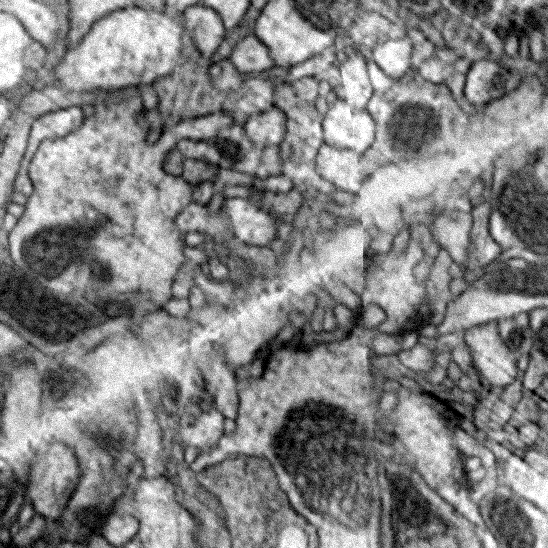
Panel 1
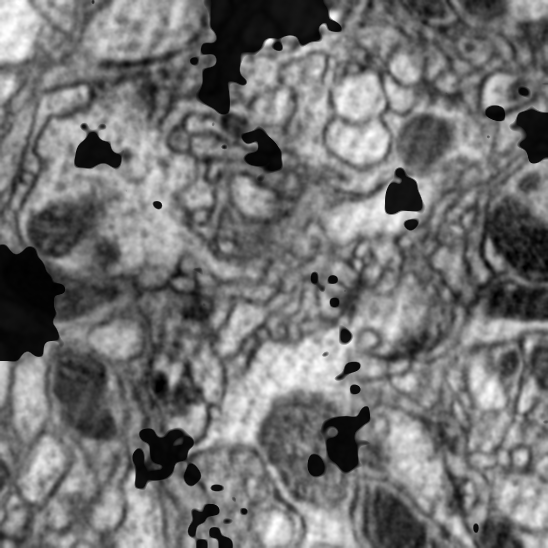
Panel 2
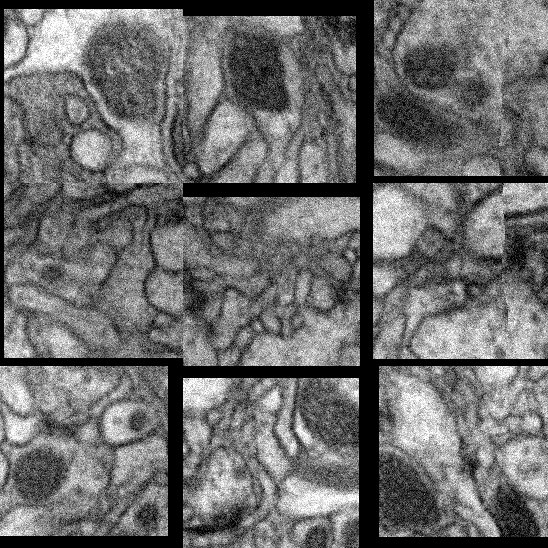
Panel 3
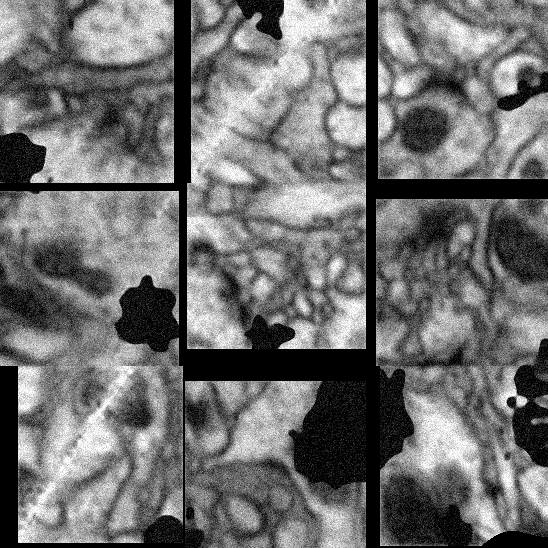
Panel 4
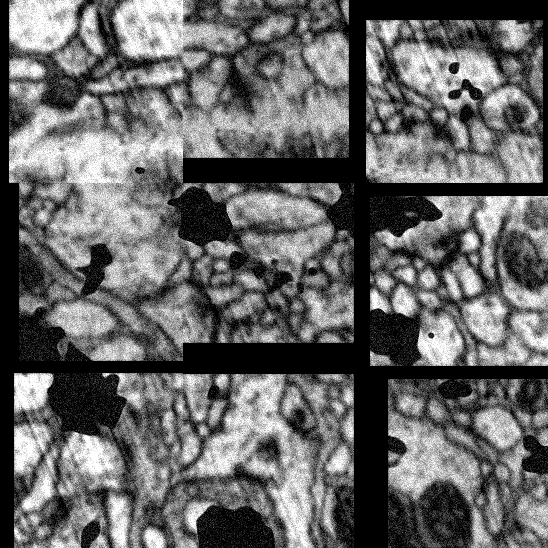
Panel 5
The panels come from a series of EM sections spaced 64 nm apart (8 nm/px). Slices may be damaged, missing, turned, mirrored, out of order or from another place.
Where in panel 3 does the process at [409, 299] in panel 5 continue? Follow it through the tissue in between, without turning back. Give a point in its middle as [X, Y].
[198, 433]

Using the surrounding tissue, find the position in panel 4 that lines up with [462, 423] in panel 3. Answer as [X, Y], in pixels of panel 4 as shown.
[484, 446]

